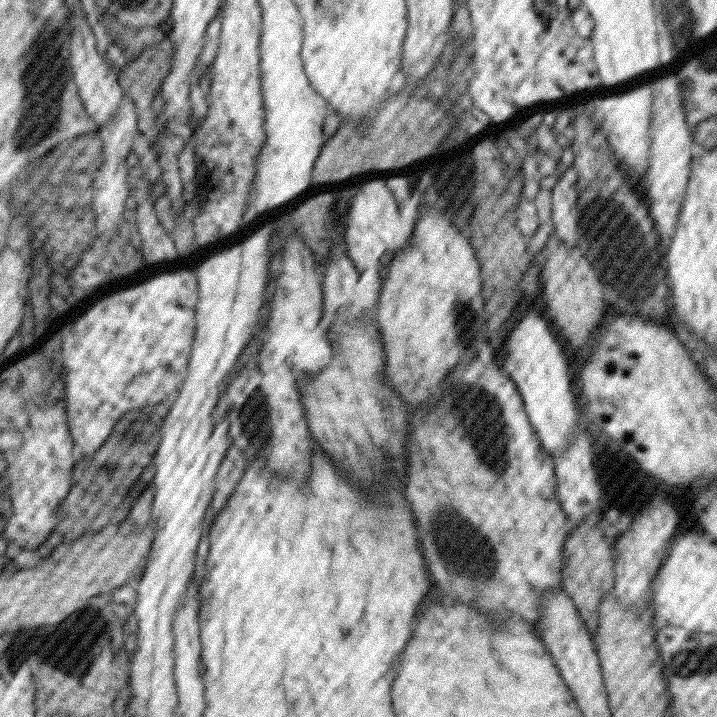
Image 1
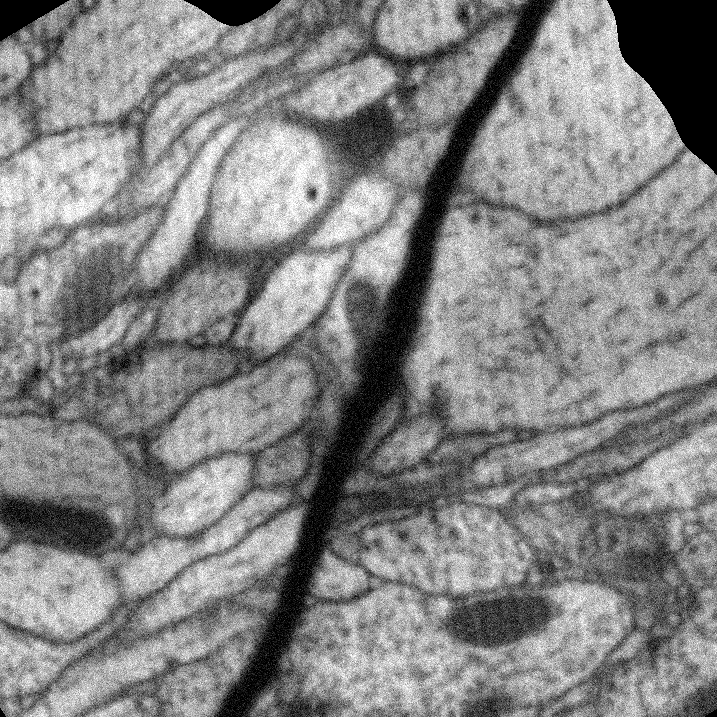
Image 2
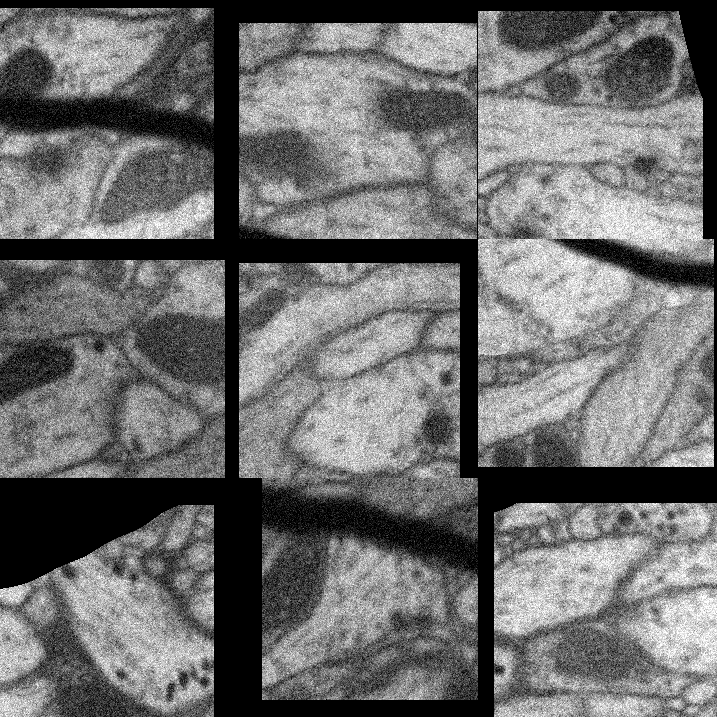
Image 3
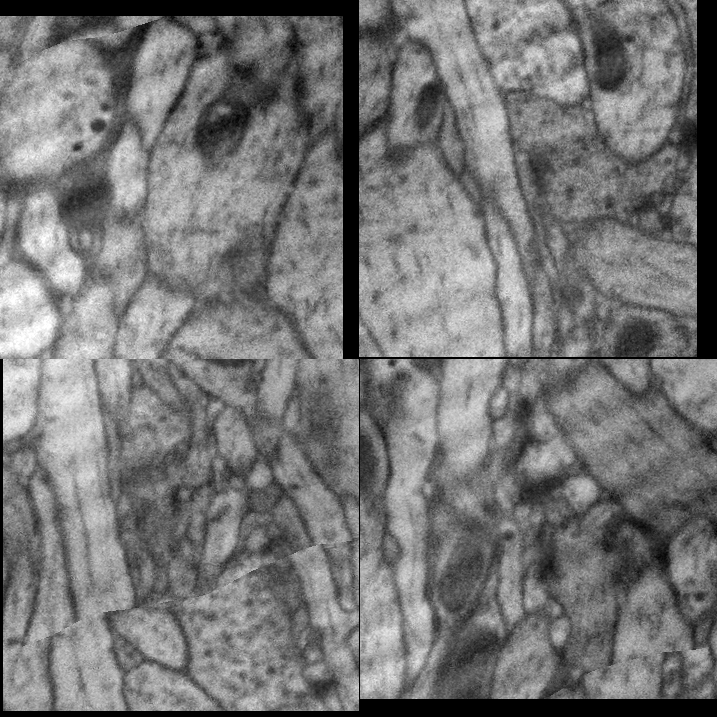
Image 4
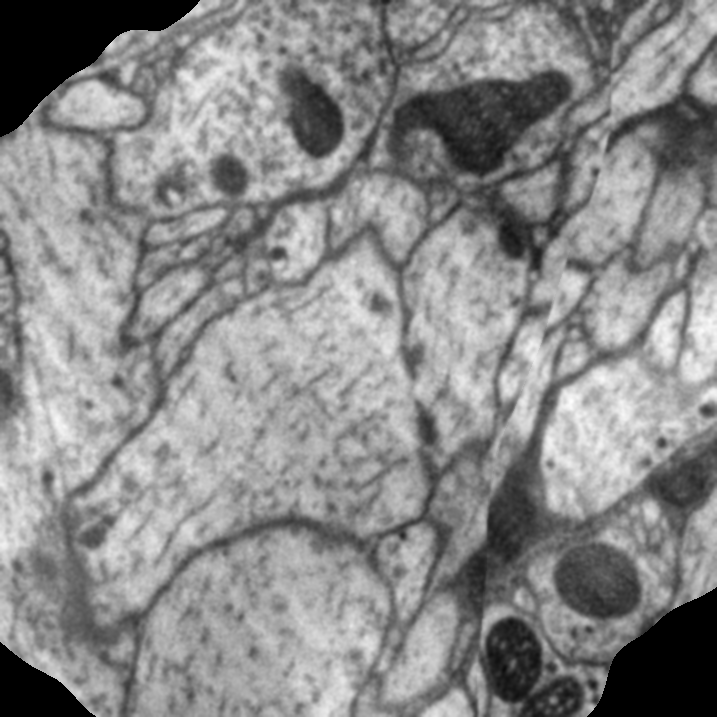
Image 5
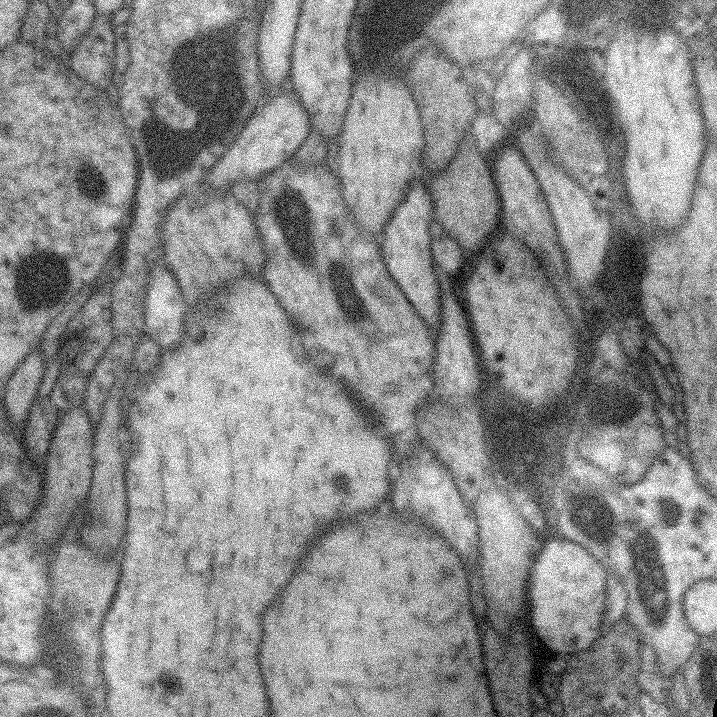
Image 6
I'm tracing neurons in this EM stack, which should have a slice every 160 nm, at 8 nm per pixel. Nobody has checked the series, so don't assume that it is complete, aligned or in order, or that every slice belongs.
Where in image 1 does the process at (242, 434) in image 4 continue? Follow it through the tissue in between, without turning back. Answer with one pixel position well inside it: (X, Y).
(112, 195)

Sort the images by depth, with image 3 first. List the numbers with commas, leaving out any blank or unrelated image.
3, 1, 4, 2, 6, 5

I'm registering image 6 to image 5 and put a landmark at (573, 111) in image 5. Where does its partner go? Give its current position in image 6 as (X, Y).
(279, 8)

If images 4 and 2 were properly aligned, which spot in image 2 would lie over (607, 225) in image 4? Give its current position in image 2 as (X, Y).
(677, 518)

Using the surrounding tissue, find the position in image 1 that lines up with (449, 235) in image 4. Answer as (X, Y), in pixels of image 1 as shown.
(239, 529)

